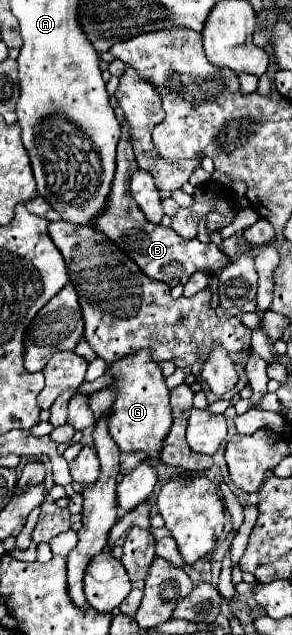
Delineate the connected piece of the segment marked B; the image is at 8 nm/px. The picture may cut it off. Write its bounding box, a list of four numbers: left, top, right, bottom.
[91,123,229,287]

